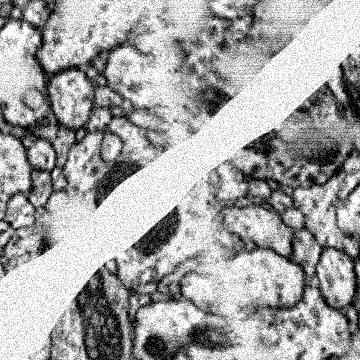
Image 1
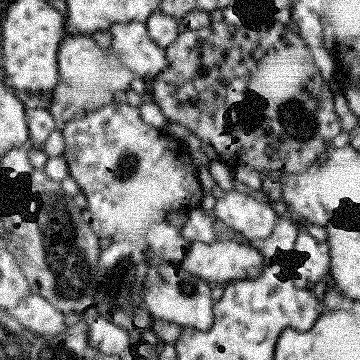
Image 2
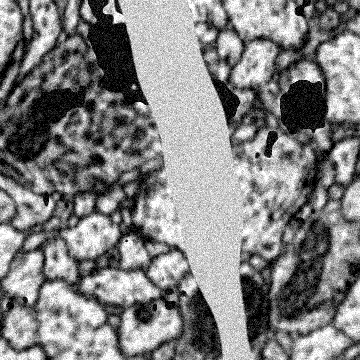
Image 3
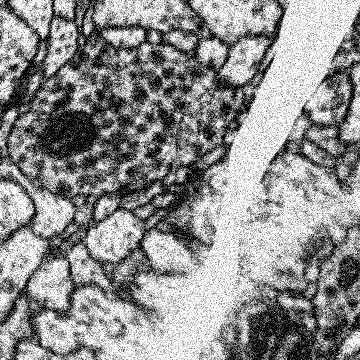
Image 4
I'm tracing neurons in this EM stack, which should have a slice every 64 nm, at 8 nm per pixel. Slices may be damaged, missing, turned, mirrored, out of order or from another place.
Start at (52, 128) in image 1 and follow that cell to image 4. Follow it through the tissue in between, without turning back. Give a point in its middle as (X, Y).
(326, 138)

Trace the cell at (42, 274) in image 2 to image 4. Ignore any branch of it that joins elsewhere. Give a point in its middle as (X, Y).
(358, 274)

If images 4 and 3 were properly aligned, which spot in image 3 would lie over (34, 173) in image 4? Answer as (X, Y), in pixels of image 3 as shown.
(8, 171)

